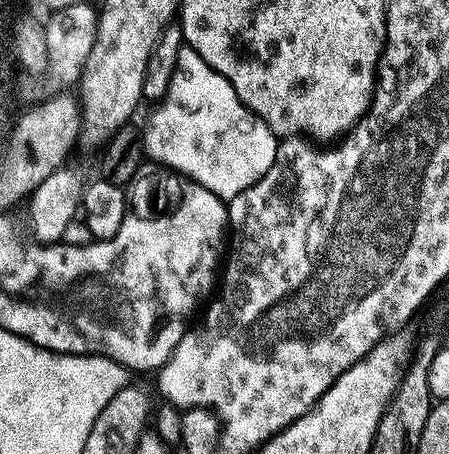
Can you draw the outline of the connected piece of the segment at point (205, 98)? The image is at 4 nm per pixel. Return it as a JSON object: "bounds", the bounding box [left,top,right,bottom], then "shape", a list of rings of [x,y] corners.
{"bounds":[141,45,279,201],"shape":[[[183,45],[178,51],[178,68],[172,77],[172,81],[168,85],[166,95],[163,99],[157,100],[154,112],[150,115],[150,120],[146,123],[146,131],[141,132],[142,146],[145,154],[150,155],[155,164],[168,167],[172,171],[178,172],[179,175],[185,175],[191,179],[193,183],[199,183],[204,189],[208,189],[212,193],[216,193],[224,201],[236,198],[240,193],[244,193],[244,189],[248,189],[252,185],[256,185],[256,181],[260,181],[260,177],[264,177],[264,173],[268,173],[268,169],[272,169],[274,158],[278,156],[279,140],[271,133],[270,127],[258,115],[253,115],[250,110],[240,101],[240,97],[236,97],[236,89],[232,89],[229,81],[220,73],[216,73],[216,69],[212,69],[204,61],[204,57],[200,57],[200,53],[196,53],[192,48]]]}

